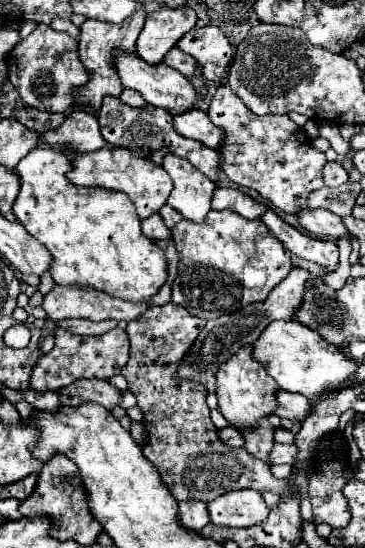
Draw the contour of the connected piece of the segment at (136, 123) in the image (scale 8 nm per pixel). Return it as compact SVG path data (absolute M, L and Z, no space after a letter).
M104 97L102 107L98 111L98 121L100 121L100 129L102 129L102 137L114 145L114 147L126 147L126 149L134 149L134 151L142 151L142 153L152 153L160 147L168 147L170 153L188 159L196 169L200 169L206 177L210 177L212 181L218 179L218 169L220 169L220 153L216 149L208 149L204 145L200 145L200 141L188 141L186 137L180 137L174 129L172 129L172 115L160 107L152 107L146 105L142 109L130 107L126 105L122 99L118 97Z

